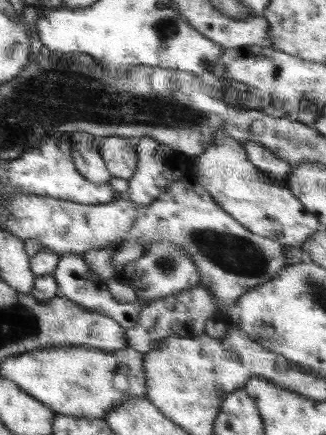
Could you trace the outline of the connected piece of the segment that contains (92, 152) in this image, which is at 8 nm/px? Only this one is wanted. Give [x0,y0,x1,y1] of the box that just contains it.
[71,132,112,185]

